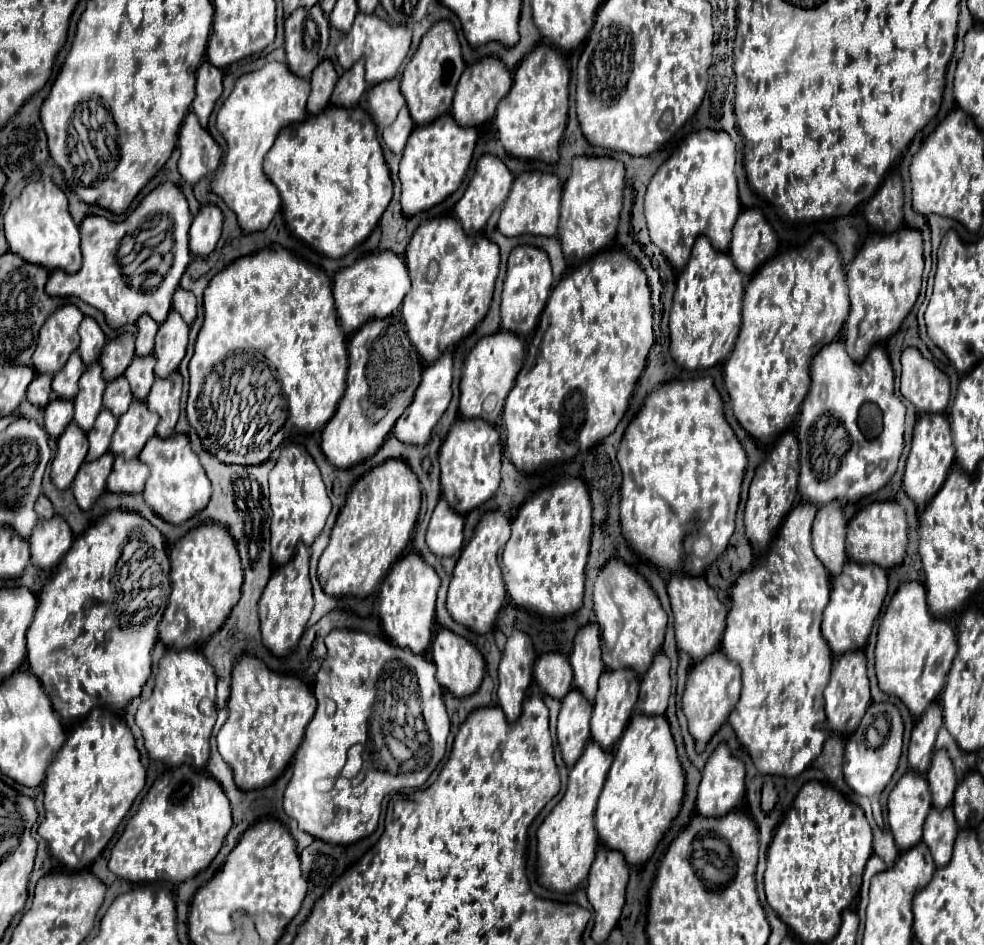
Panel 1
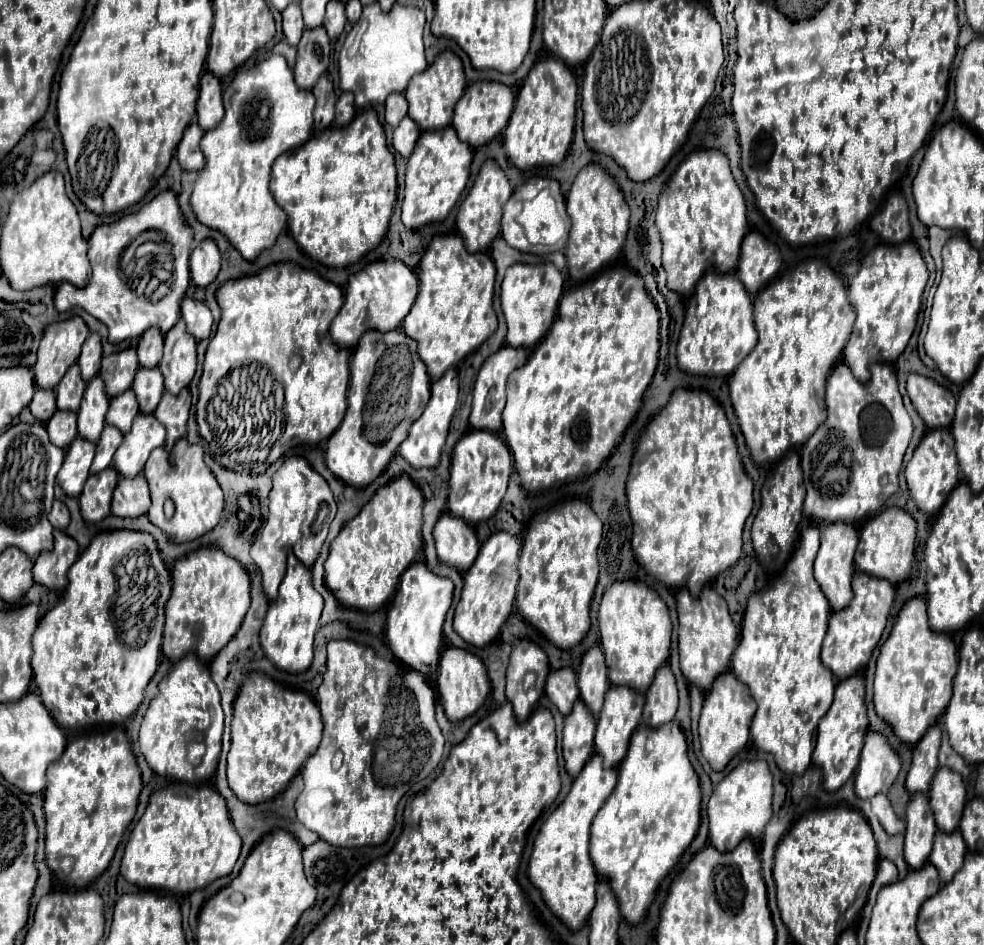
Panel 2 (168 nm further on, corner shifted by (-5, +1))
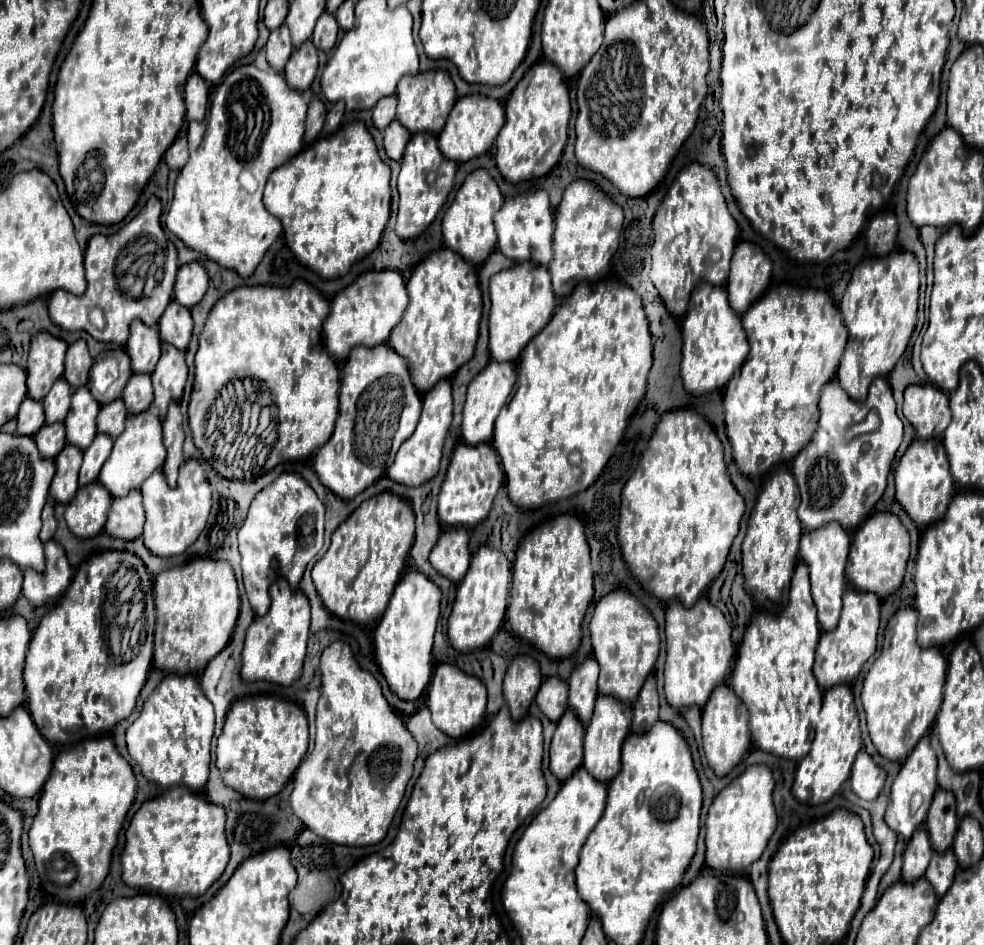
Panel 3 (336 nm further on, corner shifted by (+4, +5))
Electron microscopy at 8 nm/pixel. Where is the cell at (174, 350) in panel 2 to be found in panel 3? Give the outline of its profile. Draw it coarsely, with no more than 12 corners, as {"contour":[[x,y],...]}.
{"contour":[[162,343],[152,373],[154,407],[164,417],[188,377],[186,353]]}

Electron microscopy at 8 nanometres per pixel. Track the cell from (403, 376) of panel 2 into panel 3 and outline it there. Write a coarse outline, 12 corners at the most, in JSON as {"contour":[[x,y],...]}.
{"contour":[[388,343],[354,347],[314,471],[340,499],[386,475],[422,395]]}

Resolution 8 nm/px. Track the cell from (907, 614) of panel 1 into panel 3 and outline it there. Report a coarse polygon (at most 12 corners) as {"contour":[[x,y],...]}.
{"contour":[[888,621],[862,705],[878,753],[904,761],[932,727],[946,659]]}

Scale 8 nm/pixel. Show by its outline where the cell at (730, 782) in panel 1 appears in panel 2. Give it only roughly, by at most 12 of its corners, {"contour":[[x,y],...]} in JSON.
{"contour":[[745,761],[713,791],[711,845],[761,843],[773,775]]}

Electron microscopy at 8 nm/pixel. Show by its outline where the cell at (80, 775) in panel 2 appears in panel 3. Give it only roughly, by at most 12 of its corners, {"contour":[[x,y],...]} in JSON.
{"contour":[[110,737],[56,755],[30,827],[50,895],[108,875],[134,795]]}

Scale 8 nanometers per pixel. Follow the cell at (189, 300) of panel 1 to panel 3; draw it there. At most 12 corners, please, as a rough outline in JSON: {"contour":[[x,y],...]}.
{"contour":[[170,301],[158,321],[162,341],[184,351],[192,339],[190,309]]}

